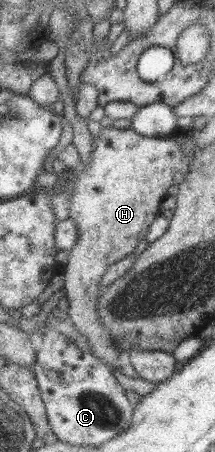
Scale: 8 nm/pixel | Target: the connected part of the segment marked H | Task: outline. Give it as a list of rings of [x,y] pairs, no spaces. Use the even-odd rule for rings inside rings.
[[[113,126],[103,128],[100,135],[93,137],[92,158],[82,172],[74,172],[69,184],[62,192],[72,192],[69,207],[69,217],[76,221],[78,241],[72,247],[69,261],[64,265],[65,296],[68,298],[70,322],[86,336],[91,353],[109,367],[120,368],[121,351],[110,339],[109,330],[101,323],[97,315],[97,300],[104,294],[105,287],[101,285],[103,274],[111,264],[128,256],[136,246],[146,239],[150,225],[158,216],[158,208],[168,195],[170,186],[180,185],[191,169],[191,152],[184,146],[182,138],[171,136],[154,137],[142,136],[130,129],[120,129]]]

